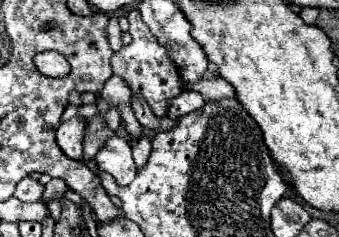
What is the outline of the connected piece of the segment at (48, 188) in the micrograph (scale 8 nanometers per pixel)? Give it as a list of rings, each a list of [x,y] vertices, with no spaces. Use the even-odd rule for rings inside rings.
[[[52,178],[44,187],[44,192],[42,195],[42,199],[49,203],[54,199],[59,200],[62,205],[64,202],[64,194],[66,191],[67,185],[60,178]]]

